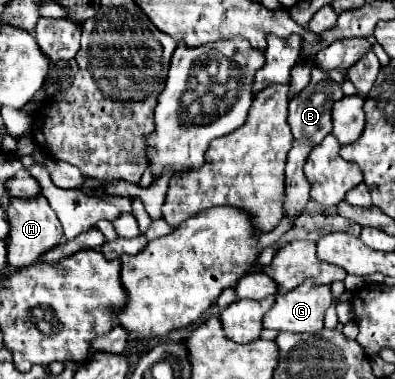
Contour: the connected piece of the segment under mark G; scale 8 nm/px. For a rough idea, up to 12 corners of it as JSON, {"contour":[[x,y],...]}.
{"contour":[[307,279],[277,297],[265,329],[317,333],[333,295]]}

